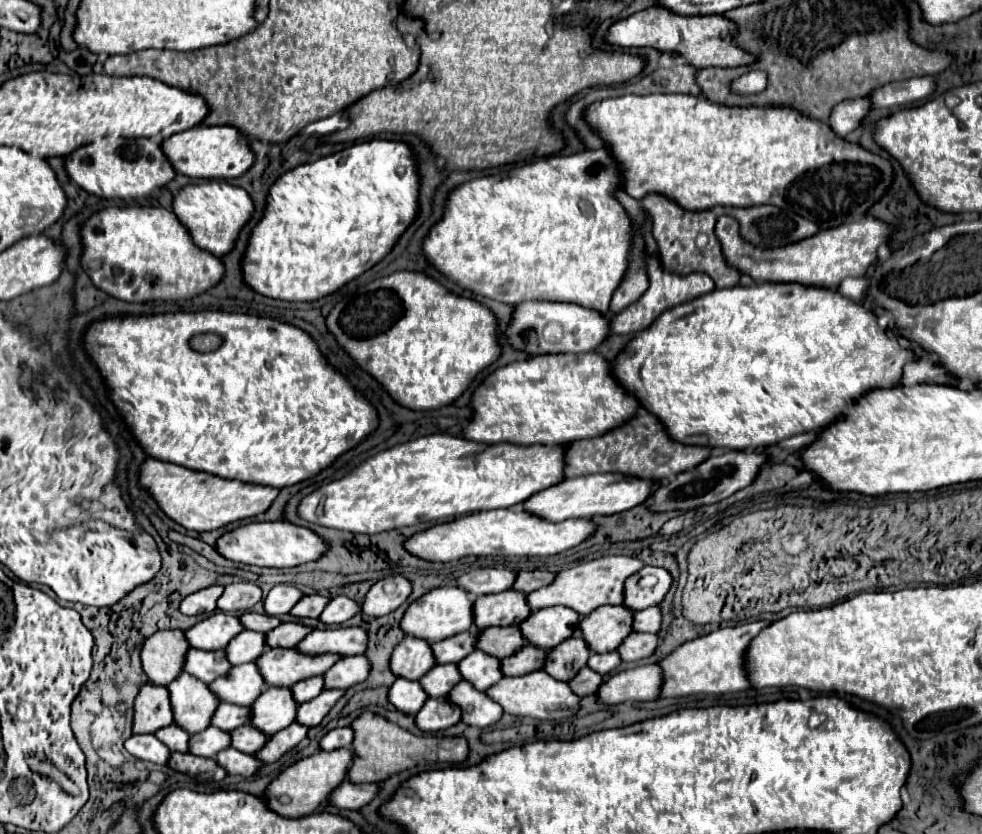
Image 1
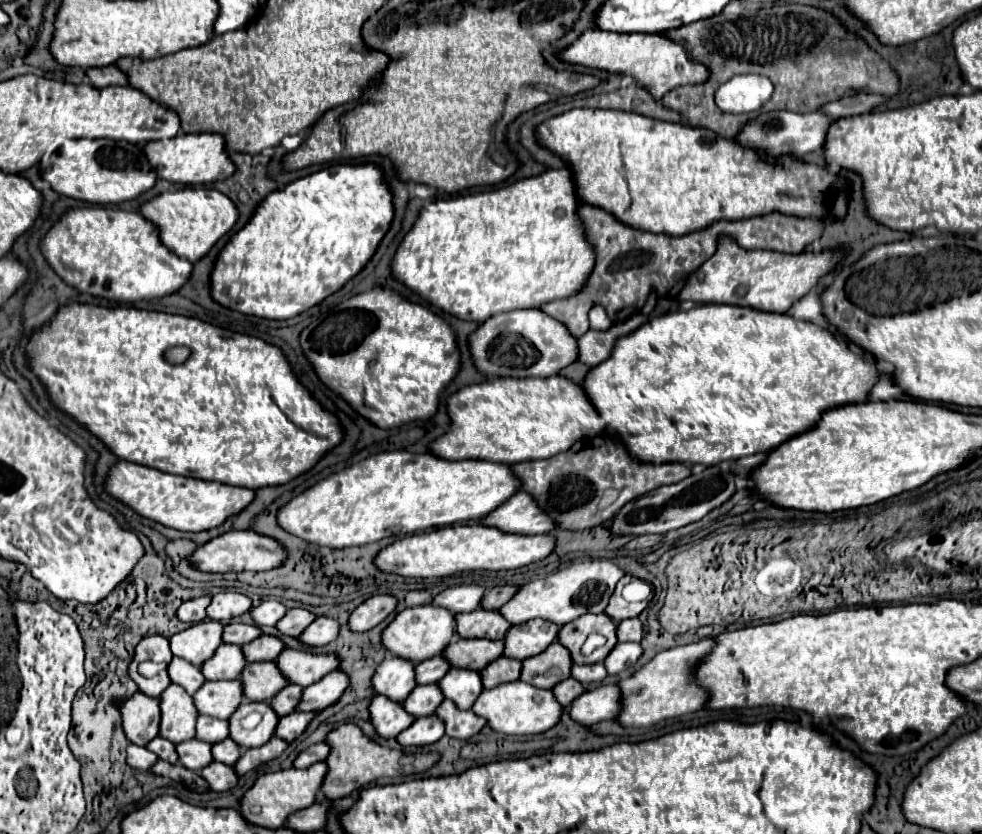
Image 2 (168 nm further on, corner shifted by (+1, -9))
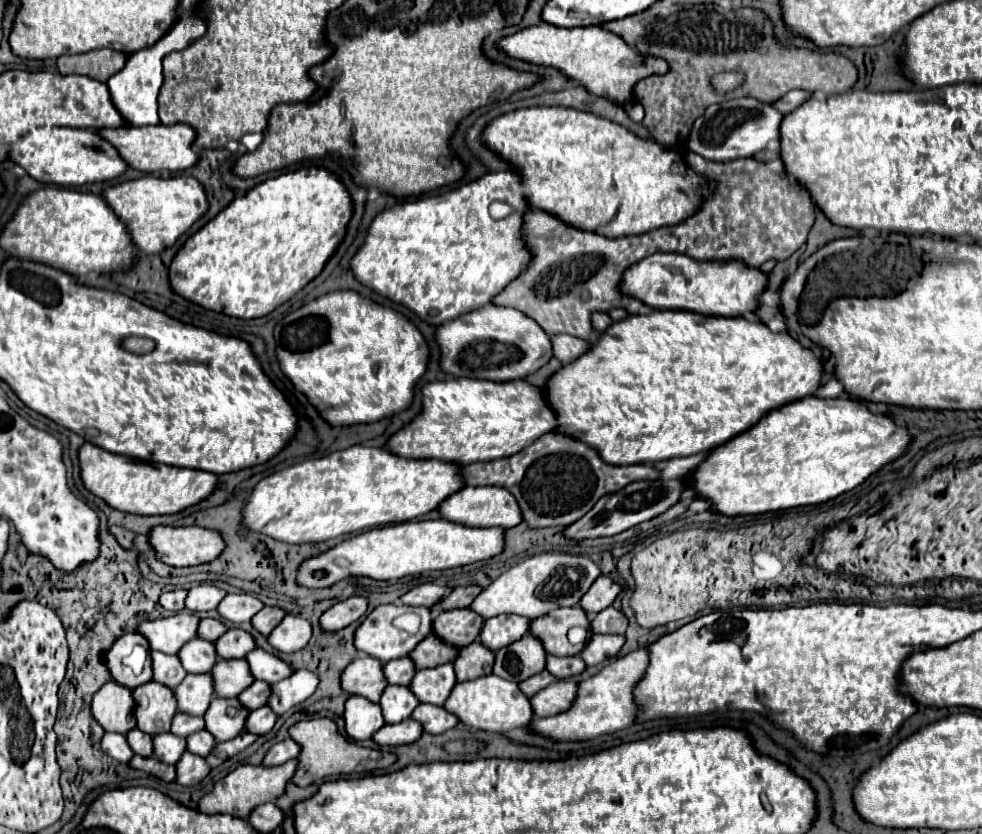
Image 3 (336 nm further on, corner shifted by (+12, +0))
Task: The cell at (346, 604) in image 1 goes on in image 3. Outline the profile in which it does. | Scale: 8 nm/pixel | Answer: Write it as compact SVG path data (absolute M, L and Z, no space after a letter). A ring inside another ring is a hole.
M285 616L281 624L267 636L267 642L285 654L299 652L311 638L311 624L299 616Z

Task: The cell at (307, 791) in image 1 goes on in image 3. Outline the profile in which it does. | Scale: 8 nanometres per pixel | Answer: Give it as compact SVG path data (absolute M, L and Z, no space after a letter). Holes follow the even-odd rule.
M287 760L285 764L279 766L239 766L233 772L229 772L223 780L219 780L215 784L215 788L205 794L199 804L197 810L203 814L231 814L235 818L249 818L251 810L265 804L265 802L275 802L283 792L285 792L285 784L289 782L289 778L293 776L297 768L297 760Z

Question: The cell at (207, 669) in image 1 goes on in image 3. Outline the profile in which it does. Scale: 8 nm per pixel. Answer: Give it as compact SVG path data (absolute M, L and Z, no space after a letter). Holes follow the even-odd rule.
M151 652L151 662L153 662L153 680L161 682L167 688L177 688L179 682L185 678L185 670L179 664L177 656L167 656L163 652Z

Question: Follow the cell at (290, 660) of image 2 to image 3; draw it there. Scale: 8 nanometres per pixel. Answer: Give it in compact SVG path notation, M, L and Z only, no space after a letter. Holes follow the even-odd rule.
M251 650L251 654L247 654L247 664L249 664L249 670L251 670L251 676L255 680L263 680L263 682L279 682L287 676L291 676L291 668L279 660L277 656L265 652L265 650Z

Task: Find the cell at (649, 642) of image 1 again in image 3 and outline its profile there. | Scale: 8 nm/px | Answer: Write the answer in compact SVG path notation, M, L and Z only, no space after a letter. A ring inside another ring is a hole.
M593 634L585 648L581 650L581 658L587 666L597 666L605 662L607 658L615 656L625 642L625 636L613 636L613 634Z

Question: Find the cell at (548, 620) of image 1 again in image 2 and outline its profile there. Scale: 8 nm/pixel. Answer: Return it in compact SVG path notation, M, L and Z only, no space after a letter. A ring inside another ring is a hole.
M532 619L520 625L512 625L506 633L504 655L512 659L528 659L530 655L540 655L550 643L558 639L560 627L546 619Z

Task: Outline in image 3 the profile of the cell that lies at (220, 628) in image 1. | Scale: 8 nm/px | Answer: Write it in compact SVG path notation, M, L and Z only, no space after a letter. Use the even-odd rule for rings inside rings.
M177 612L169 618L143 622L137 632L145 634L151 650L177 654L185 642L197 636L199 618L191 612Z

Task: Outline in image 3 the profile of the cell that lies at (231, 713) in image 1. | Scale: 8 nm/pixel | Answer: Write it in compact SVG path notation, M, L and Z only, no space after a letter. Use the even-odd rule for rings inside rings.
M177 712L175 714L175 720L171 722L171 732L181 736L181 738L187 738L189 734L193 732L199 732L205 728L205 722L203 718L197 718L197 716L189 716L189 714L181 714Z

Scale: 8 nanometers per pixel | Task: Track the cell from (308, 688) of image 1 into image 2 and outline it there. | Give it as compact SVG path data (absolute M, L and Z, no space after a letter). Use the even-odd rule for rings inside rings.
M288 685L288 687L284 687L274 699L272 699L272 709L280 715L280 717L284 717L284 715L290 715L290 713L294 713L296 711L296 707L298 707L298 703L300 703L300 697L302 697L302 687L298 687L298 685Z

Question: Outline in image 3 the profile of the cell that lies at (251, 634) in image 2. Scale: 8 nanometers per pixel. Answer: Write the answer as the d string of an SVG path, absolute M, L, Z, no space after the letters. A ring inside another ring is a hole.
M205 618L199 622L199 630L197 630L197 636L203 638L203 640L209 640L209 642L215 642L227 628L219 622L219 620L213 620L213 618Z

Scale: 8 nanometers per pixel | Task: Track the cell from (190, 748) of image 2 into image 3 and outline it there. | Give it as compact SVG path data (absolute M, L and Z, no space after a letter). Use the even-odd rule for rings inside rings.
M165 732L165 734L157 734L153 736L153 756L159 758L161 762L167 762L167 764L177 764L181 754L185 752L185 738L179 738L171 732Z

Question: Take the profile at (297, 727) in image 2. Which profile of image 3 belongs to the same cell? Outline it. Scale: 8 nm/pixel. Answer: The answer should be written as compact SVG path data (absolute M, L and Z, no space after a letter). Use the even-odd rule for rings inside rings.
M261 706L259 710L251 710L251 712L249 712L245 732L251 732L251 734L255 734L255 736L267 734L267 732L273 728L275 720L277 720L277 714L275 714L269 706Z

